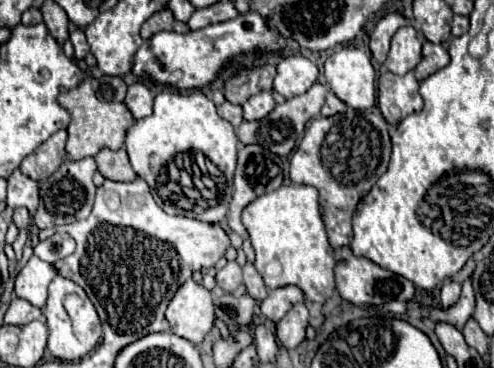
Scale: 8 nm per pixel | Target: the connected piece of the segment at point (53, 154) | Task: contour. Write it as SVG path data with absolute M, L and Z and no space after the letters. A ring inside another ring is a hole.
M57 130L51 138L47 138L33 154L29 154L19 170L31 180L43 180L51 176L65 160L65 140L67 130Z

